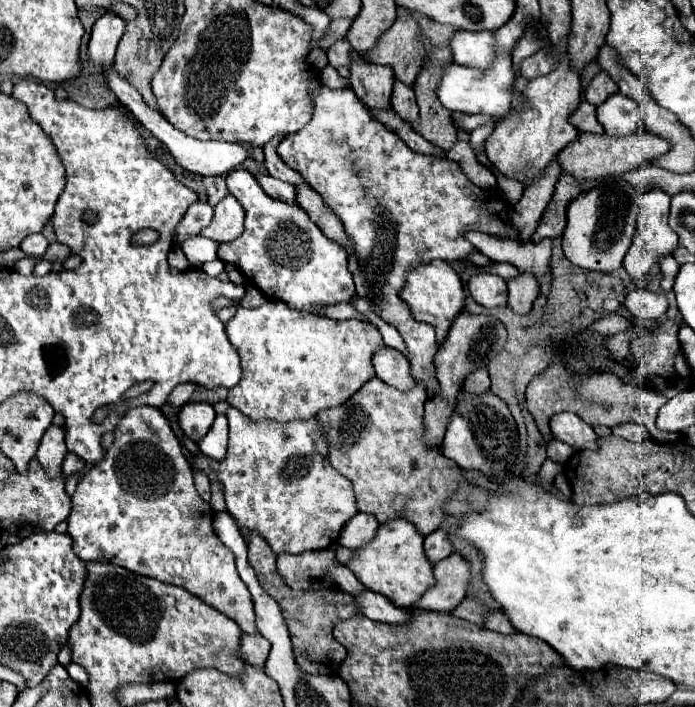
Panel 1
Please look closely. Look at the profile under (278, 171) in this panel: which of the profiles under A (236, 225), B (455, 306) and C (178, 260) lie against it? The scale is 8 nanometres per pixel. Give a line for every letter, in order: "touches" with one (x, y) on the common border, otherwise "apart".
A: apart
B: apart
C: apart

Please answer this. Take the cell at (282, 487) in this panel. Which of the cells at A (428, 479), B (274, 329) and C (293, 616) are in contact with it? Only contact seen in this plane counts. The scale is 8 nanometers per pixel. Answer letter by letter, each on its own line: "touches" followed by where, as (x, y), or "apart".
A: touches (349, 481)
B: touches (271, 419)
C: touches (263, 540)

